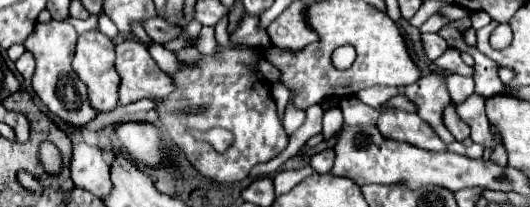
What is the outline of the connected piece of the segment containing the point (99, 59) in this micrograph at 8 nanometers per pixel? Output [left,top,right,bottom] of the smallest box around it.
[72,30,118,112]

